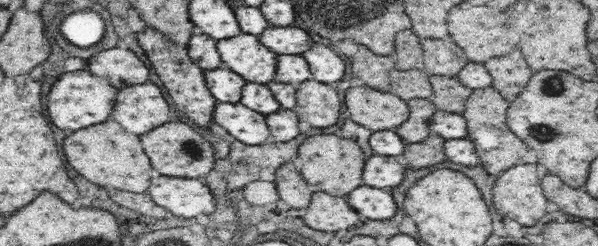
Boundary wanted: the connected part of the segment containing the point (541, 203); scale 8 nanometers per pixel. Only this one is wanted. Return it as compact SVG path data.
M518 164L499 174L492 182L494 208L521 226L534 226L548 206L536 164Z

